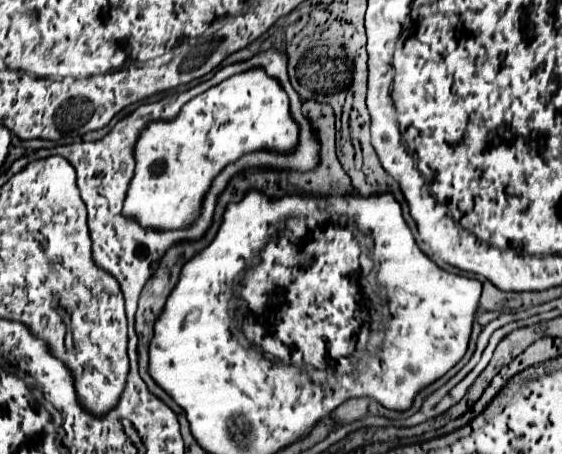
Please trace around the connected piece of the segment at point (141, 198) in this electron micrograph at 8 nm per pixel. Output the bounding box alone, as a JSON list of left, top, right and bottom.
[122,67,298,229]

